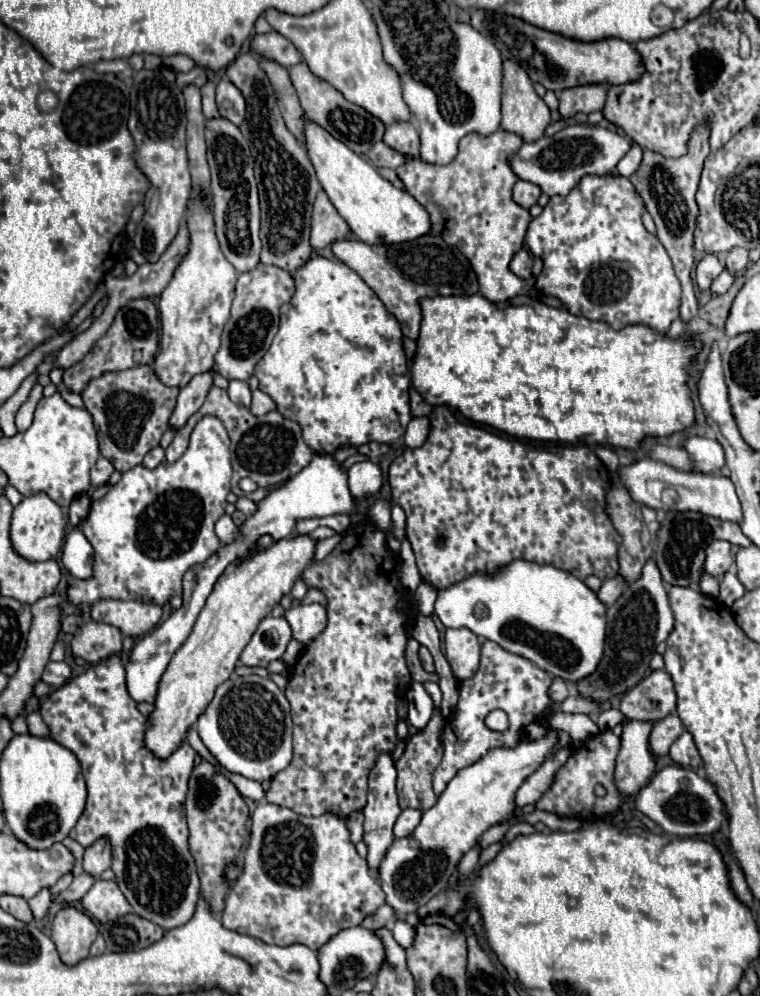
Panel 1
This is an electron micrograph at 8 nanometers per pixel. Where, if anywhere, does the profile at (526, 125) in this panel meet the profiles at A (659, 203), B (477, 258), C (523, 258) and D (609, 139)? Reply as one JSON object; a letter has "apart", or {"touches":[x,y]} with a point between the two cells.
{"A":"apart","B":{"touches":[513,133]},"C":"apart","D":{"touches":[535,140]}}

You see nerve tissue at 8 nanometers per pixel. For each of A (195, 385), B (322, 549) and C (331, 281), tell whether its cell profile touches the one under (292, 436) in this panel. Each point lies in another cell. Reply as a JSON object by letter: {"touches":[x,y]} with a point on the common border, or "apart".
{"A":{"touches":[198,409]},"B":"apart","C":{"touches":[300,430]}}

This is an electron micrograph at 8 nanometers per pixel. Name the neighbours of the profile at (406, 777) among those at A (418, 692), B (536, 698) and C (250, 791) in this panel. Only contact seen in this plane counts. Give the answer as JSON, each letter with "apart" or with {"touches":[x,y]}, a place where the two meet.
{"A":{"touches":[427,722]},"B":{"touches":[440,761]},"C":"apart"}

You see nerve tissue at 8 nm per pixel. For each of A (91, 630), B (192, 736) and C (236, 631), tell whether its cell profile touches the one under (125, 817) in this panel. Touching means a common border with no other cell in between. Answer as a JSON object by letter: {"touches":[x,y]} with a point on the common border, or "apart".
{"A":{"touches":[105,658]},"B":{"touches":[191,745]},"C":{"touches":[151,750]}}

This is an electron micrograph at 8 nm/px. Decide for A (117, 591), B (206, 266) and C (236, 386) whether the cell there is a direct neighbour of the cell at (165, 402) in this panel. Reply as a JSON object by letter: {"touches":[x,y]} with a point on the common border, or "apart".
{"A":{"touches":[132,467]},"B":{"touches":[162,381]},"C":"apart"}

